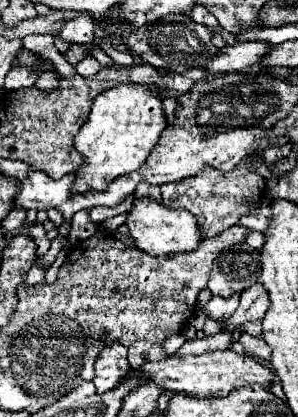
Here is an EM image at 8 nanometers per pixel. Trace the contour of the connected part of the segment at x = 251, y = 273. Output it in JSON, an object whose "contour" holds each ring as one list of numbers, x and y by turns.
{"contour":[[237,244,233,248,223,250,211,268,209,284,213,296,229,298,231,294,243,292,245,288,257,282,257,270,261,270,259,250,249,244]]}

